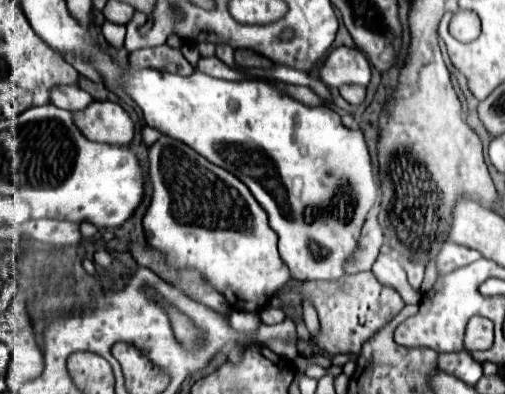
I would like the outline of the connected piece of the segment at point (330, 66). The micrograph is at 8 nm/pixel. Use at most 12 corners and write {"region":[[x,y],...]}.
{"region":[[359,49],[329,53],[319,75],[329,87],[367,87],[371,67]]}

